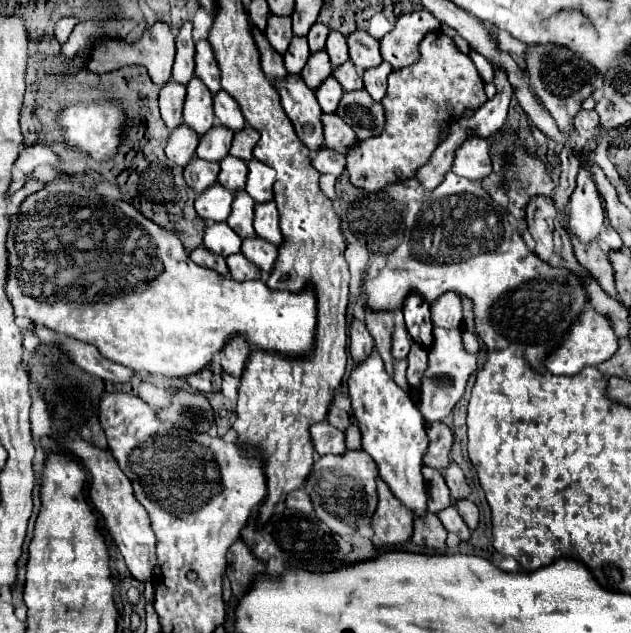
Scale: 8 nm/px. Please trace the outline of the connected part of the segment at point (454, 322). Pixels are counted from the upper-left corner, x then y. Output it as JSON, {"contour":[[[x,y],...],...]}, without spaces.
{"contour":[[[447,292],[439,296],[431,304],[431,318],[435,326],[441,328],[461,328],[463,326],[463,312],[461,312],[461,296],[455,292]]]}

